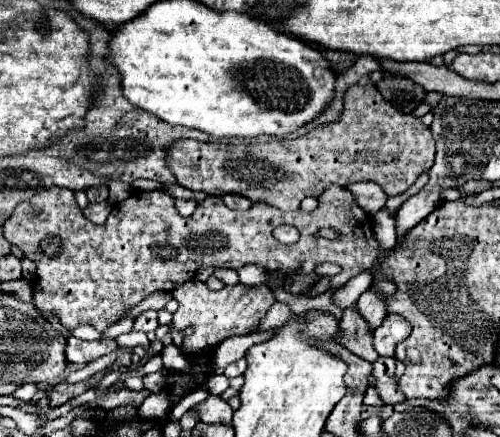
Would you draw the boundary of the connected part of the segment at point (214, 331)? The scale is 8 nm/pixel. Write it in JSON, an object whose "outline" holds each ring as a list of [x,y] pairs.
{"outline":[[[190,279],[184,285],[176,287],[172,291],[172,297],[180,305],[172,315],[174,331],[184,331],[188,325],[194,327],[194,333],[184,335],[182,341],[182,347],[188,351],[212,351],[232,335],[244,335],[256,329],[268,307],[274,303],[274,295],[266,285],[248,287],[236,283],[236,285],[224,285],[220,291],[212,291],[206,283],[198,279]]]}

